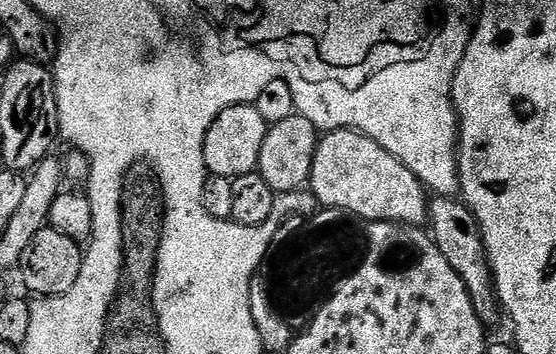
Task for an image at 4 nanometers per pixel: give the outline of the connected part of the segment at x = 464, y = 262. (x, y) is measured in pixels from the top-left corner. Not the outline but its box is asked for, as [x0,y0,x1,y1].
[428,197,500,324]

